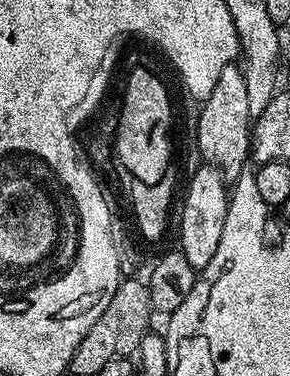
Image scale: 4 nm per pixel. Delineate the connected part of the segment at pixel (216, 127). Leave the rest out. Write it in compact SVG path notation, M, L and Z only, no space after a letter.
M231 64L220 72L216 88L205 95L198 123L194 126L194 138L198 141L198 154L207 166L215 166L227 183L233 184L247 169L246 161L251 161L250 131L252 119L248 108L248 84L242 75L243 67Z

